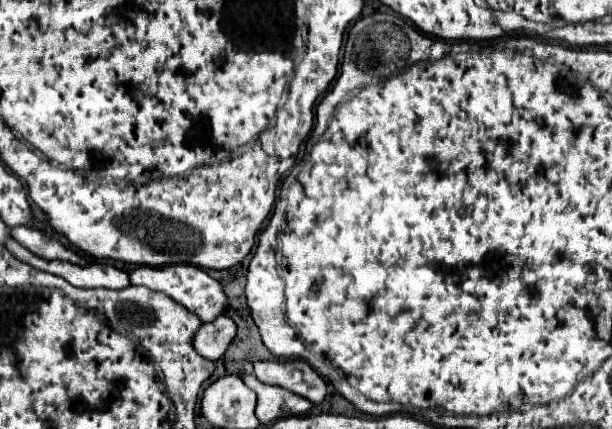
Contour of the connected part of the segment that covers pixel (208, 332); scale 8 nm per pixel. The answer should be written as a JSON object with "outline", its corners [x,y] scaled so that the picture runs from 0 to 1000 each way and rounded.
{"outline":[[[356,737],[353,751],[333,755],[317,783],[317,811],[340,839],[359,839],[386,783],[386,755],[373,737]]]}

